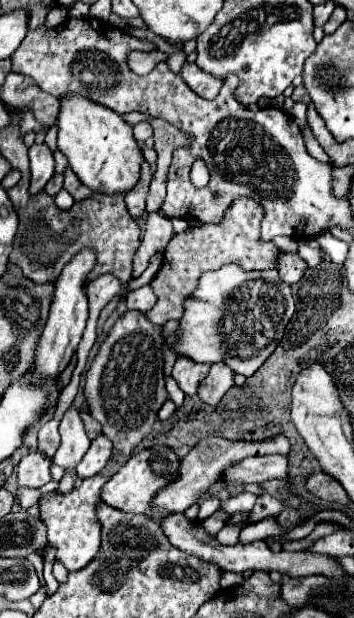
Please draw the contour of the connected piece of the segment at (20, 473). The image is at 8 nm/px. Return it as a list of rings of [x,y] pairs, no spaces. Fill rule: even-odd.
[[[31,451],[27,453],[19,465],[17,465],[17,485],[19,487],[43,487],[45,483],[51,481],[49,475],[49,467],[51,467],[53,459],[43,455],[41,451]]]

